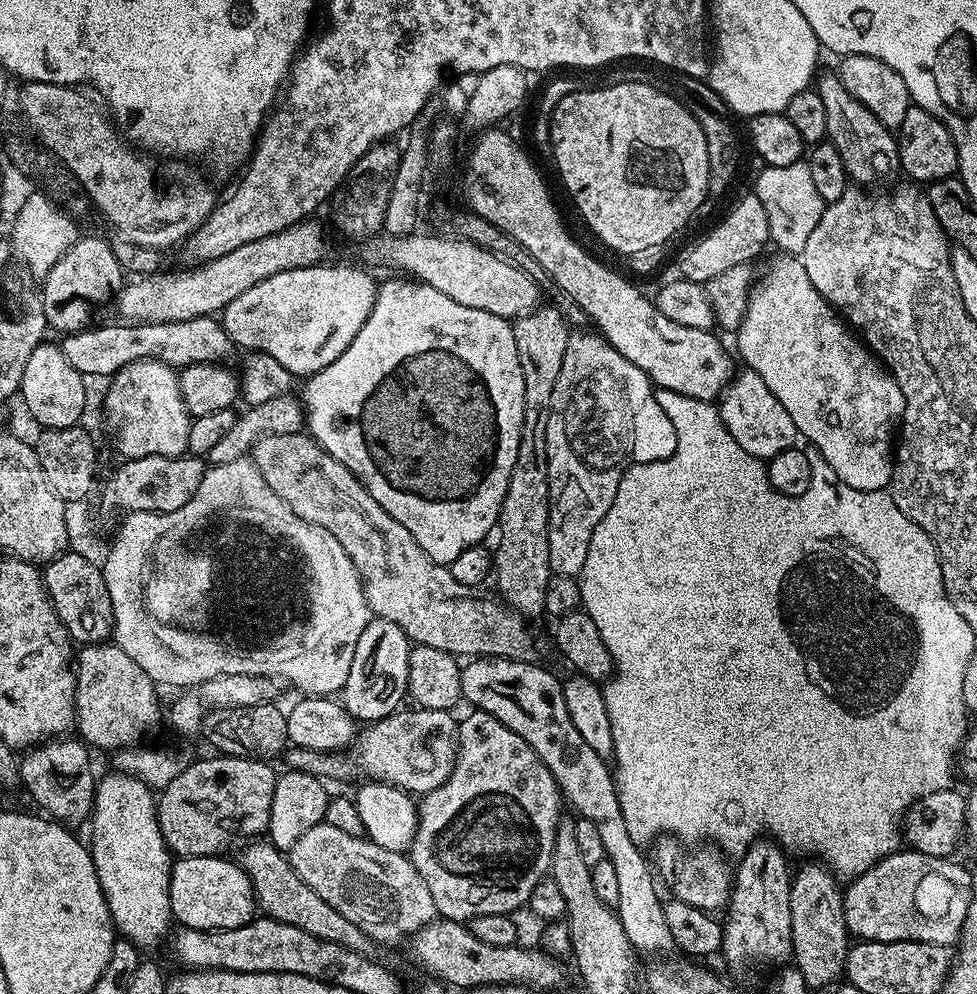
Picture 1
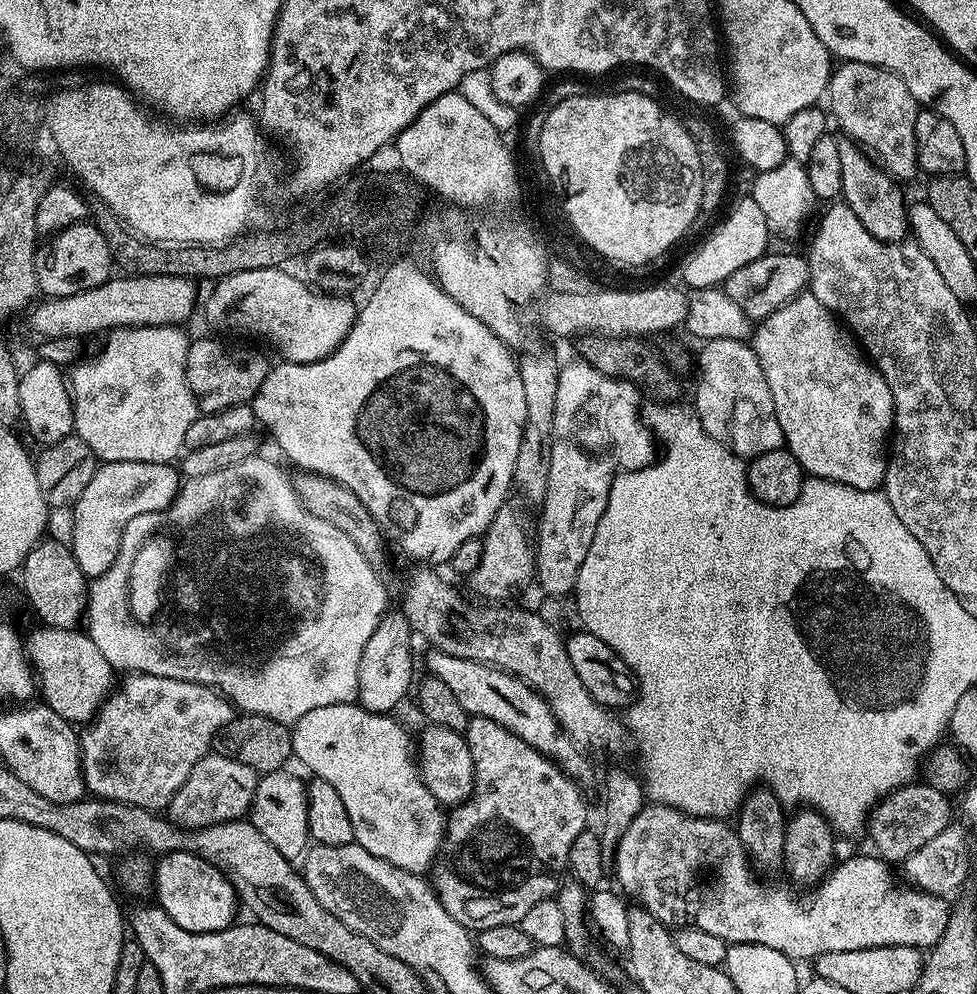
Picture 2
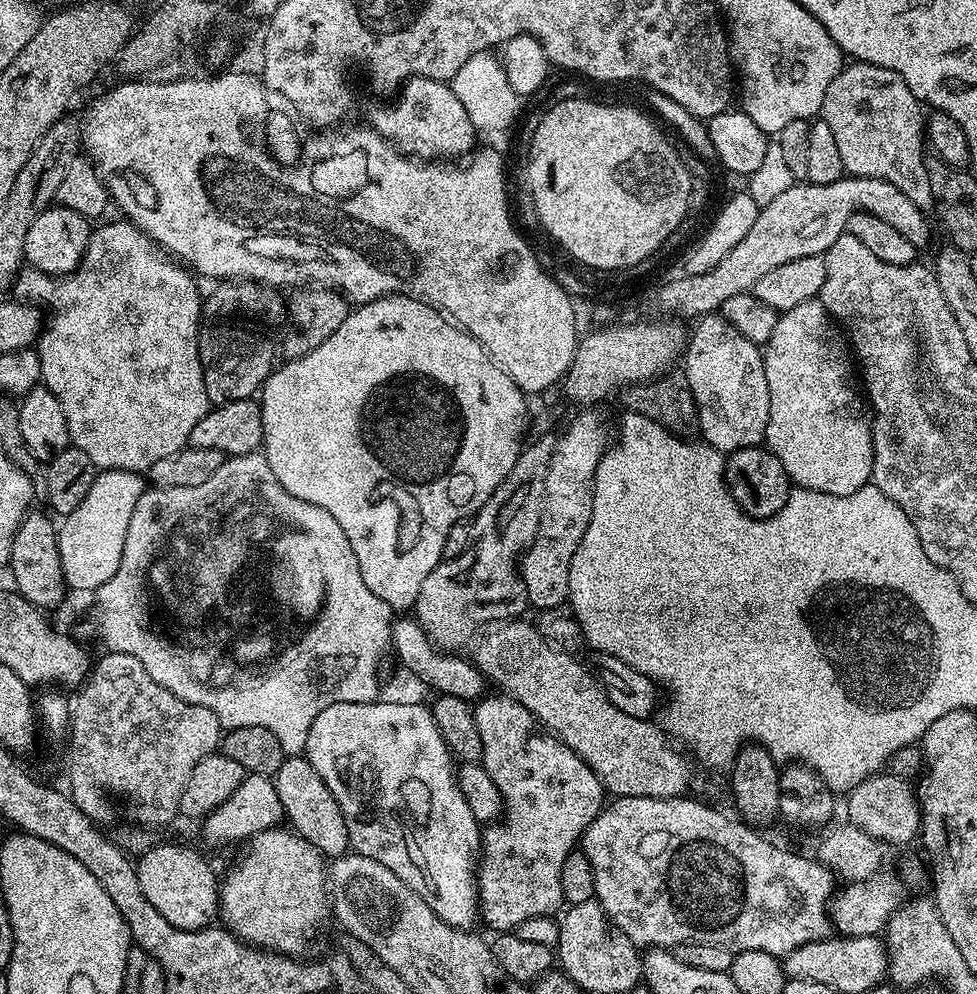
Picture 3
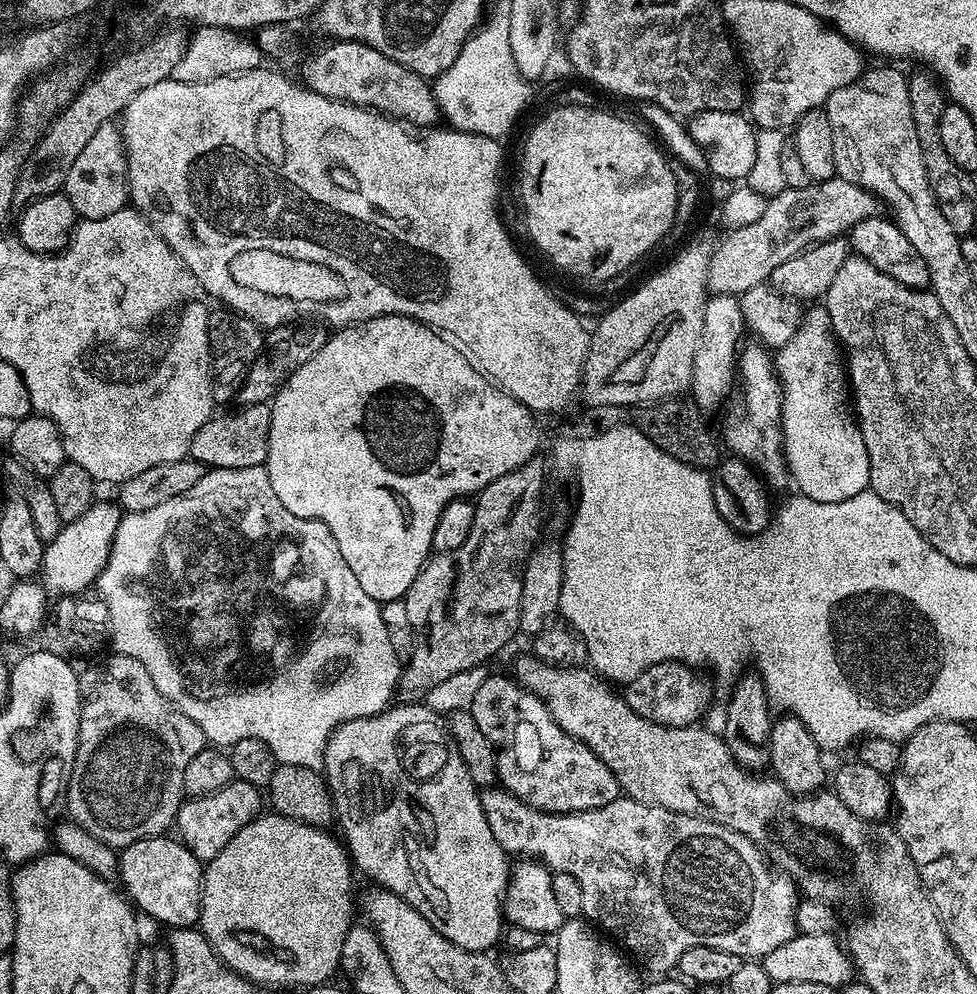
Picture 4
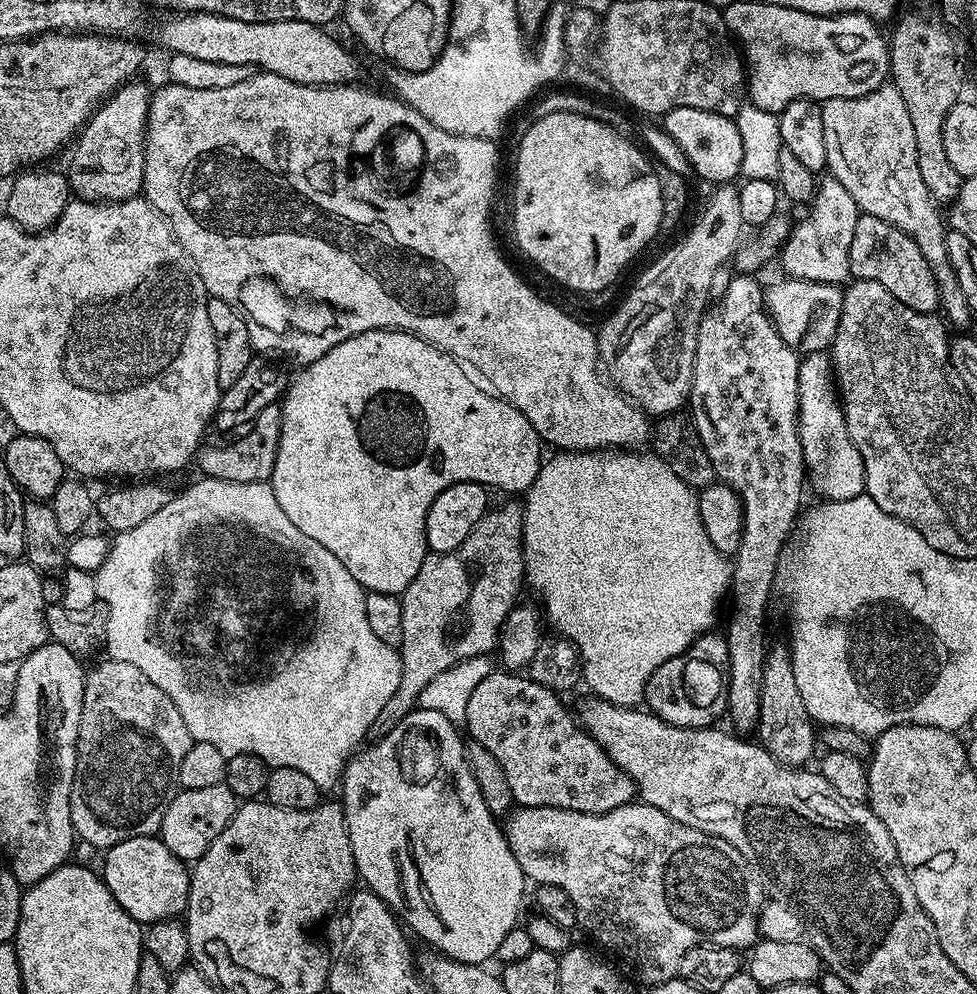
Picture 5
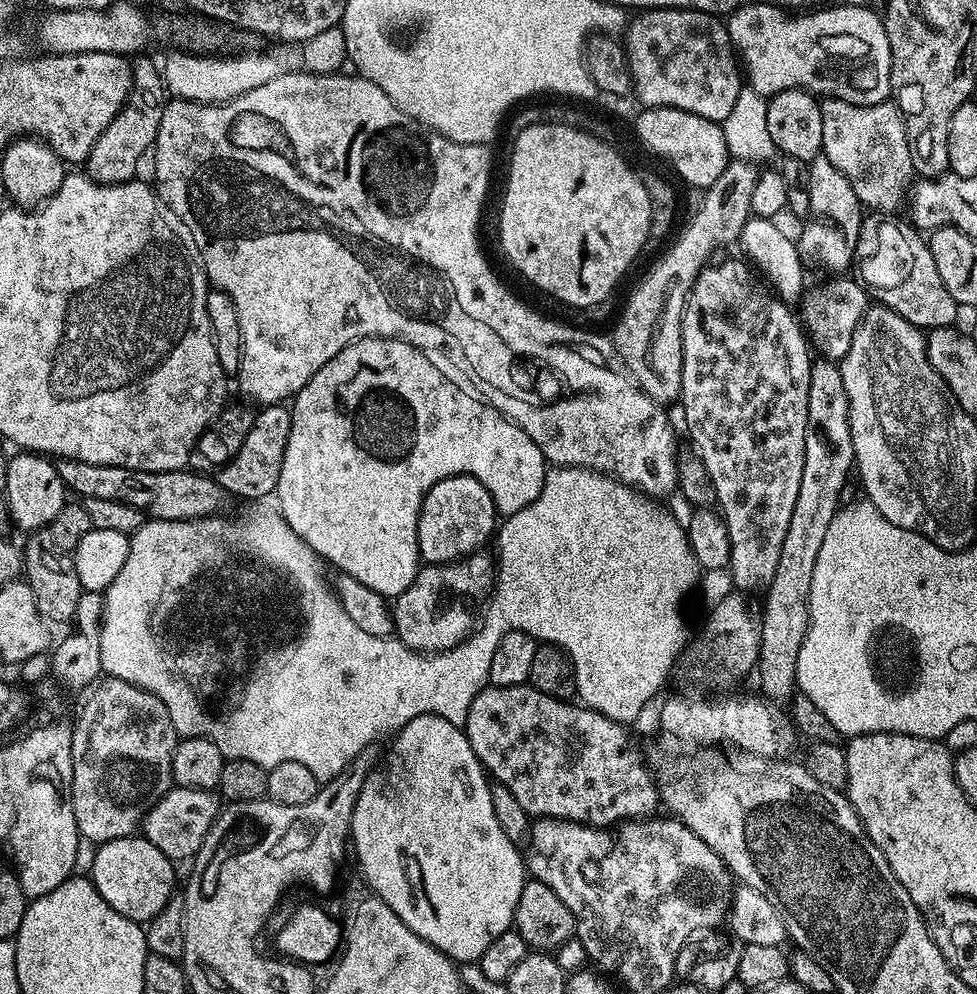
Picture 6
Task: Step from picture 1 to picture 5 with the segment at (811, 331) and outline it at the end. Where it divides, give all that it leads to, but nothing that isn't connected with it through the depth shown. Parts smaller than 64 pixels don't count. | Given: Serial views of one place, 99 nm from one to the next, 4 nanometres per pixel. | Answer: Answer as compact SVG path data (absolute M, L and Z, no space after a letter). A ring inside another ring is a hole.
M810 352L801 359L798 370L798 402L800 441L811 491L813 488L825 501L865 495L862 454L858 454L846 430L846 418L834 379L834 365L825 353Z

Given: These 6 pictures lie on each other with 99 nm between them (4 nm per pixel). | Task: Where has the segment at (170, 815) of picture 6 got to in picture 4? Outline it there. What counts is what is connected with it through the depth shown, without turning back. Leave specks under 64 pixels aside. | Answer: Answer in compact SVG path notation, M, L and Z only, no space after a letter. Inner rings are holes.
M232 779L222 790L218 790L209 796L194 796L185 799L181 803L176 815L175 831L181 844L185 844L190 851L202 862L207 862L216 857L218 850L242 830L255 816L261 815L260 800L262 804L262 792L250 782Z

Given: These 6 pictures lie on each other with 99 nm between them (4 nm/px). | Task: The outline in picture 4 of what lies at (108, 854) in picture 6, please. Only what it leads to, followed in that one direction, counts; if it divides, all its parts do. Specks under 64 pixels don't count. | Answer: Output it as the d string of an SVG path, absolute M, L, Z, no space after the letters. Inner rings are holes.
M165 834L142 838L138 842L119 849L118 880L124 883L123 891L126 893L127 899L141 913L144 911L150 919L157 920L160 924L168 924L169 929L191 928L200 919L200 891L204 881L204 869L202 861L185 844L181 844L179 839L173 837L171 840L170 837L171 835Z

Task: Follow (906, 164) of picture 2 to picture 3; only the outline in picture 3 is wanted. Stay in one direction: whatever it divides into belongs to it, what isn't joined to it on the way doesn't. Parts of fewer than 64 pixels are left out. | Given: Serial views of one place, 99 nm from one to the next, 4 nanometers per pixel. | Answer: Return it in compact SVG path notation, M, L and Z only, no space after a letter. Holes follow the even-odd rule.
M863 62L849 63L841 68L834 82L826 86L826 98L820 110L826 126L830 126L830 131L834 133L847 175L894 182L894 186L898 186L898 190L902 190L902 194L906 194L906 198L910 198L914 206L925 210L933 207L926 159L926 112L920 99L910 90L910 86L906 86L897 72Z

